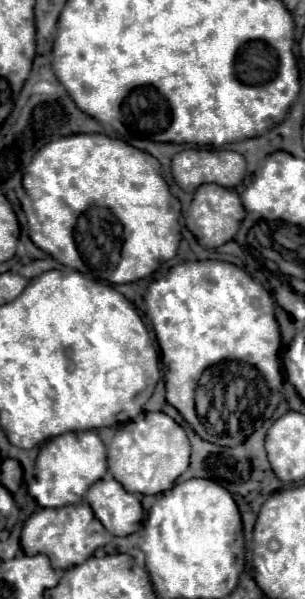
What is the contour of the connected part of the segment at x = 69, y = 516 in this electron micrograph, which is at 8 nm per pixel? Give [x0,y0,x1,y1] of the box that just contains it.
[20,502,112,570]

